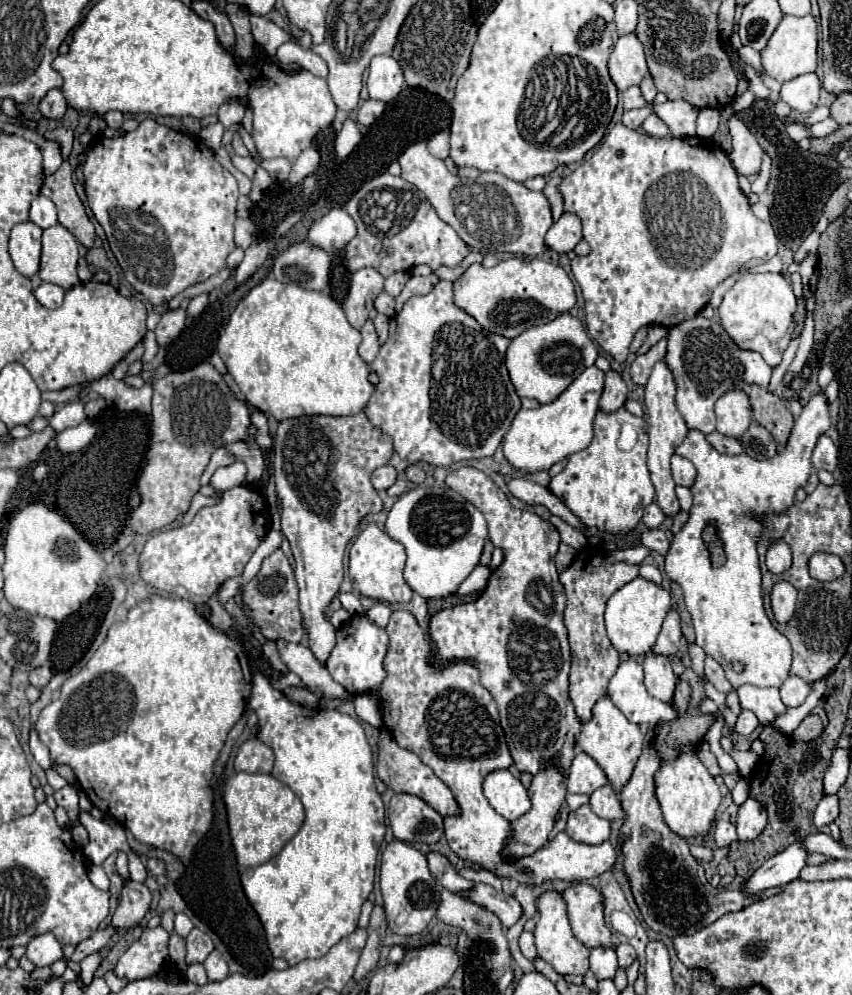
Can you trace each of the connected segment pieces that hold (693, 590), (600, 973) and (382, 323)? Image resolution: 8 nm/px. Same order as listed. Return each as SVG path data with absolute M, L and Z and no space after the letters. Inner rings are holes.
M820 391L804 405L804 411L796 419L792 435L790 435L784 451L778 453L776 457L768 459L768 461L752 459L746 453L742 453L742 455L722 455L704 439L704 433L694 431L694 429L688 431L684 443L676 449L676 453L680 457L686 457L694 463L694 467L698 471L698 477L696 477L694 487L690 489L692 495L694 495L694 505L692 505L690 519L682 527L682 531L678 535L674 535L674 541L672 541L670 551L666 555L666 569L664 571L684 591L684 603L686 603L686 609L690 611L690 615L692 615L692 625L694 625L694 631L696 631L696 645L702 647L706 651L706 655L712 655L722 665L722 669L726 673L726 679L732 685L750 683L750 685L780 687L788 677L790 663L792 663L792 649L790 649L790 641L782 633L778 633L774 629L774 625L768 621L768 617L764 613L764 607L762 607L762 593L760 593L762 575L760 575L758 553L756 553L756 539L762 531L762 525L758 521L754 521L752 517L756 513L780 513L794 503L796 489L804 487L810 473L812 473L810 455L816 447L816 441L828 429L830 429L830 403L828 403L826 393ZM712 521L716 525L718 537L724 537L726 563L720 569L714 569L710 565L708 551L706 551L704 541L702 541L704 527ZM732 661L740 661L744 665L744 671L736 673L730 665Z
M594 947L590 951L590 971L596 975L596 979L614 979L616 969L618 961L612 947Z
M378 315L376 319L374 319L374 325L376 325L376 331L378 331L378 341L380 341L380 345L388 339L388 317L386 315Z

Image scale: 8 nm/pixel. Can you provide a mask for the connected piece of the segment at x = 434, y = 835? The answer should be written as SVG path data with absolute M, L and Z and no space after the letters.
M398 793L388 807L394 837L406 843L436 843L444 833L444 819L420 797Z

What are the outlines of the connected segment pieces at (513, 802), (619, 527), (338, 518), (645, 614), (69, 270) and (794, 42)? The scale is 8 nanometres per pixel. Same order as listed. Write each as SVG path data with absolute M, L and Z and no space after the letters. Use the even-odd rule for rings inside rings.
M508 769L490 771L484 777L482 787L488 803L508 821L522 817L530 809L528 791Z
M624 407L616 413L598 413L594 419L594 439L578 453L568 457L568 465L562 473L550 479L548 489L586 525L608 533L626 533L638 525L646 505L654 501L654 485L650 483L650 471L646 467L648 433L642 417L630 415ZM622 423L634 423L638 431L638 443L632 451L620 451L616 447L618 427Z
M364 411L346 417L296 417L284 419L278 425L278 433L274 437L274 477L276 477L276 493L282 501L282 533L290 541L294 561L296 561L296 583L300 589L300 611L304 615L304 629L308 631L308 645L312 653L324 663L330 655L330 649L336 643L336 631L328 619L324 619L324 611L330 601L336 597L338 587L344 577L342 559L350 537L354 535L358 521L366 513L382 511L382 499L370 483L370 475L376 467L382 467L390 461L392 455L392 439L370 423Z
M636 577L630 583L622 585L606 603L606 631L612 645L620 653L628 655L648 653L656 643L662 621L670 607L672 607L670 593L662 585L656 585L644 577Z
M54 225L42 235L42 259L40 259L40 279L46 283L70 289L80 283L76 273L78 263L78 241L74 235L62 227Z
M784 15L774 35L770 37L766 49L762 51L762 65L766 75L784 83L798 75L816 71L816 27L818 25L812 15L804 15L804 17Z

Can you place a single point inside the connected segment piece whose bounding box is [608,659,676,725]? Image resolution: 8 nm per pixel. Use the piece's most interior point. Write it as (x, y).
(627, 690)

